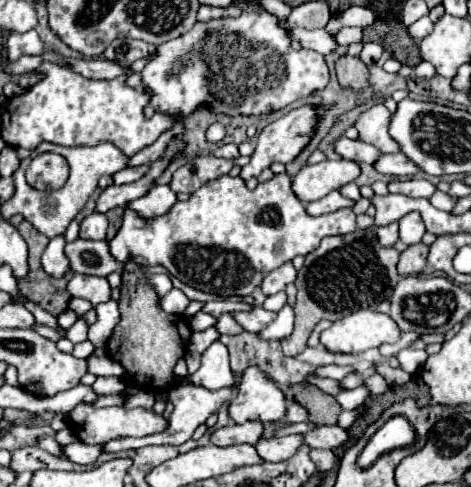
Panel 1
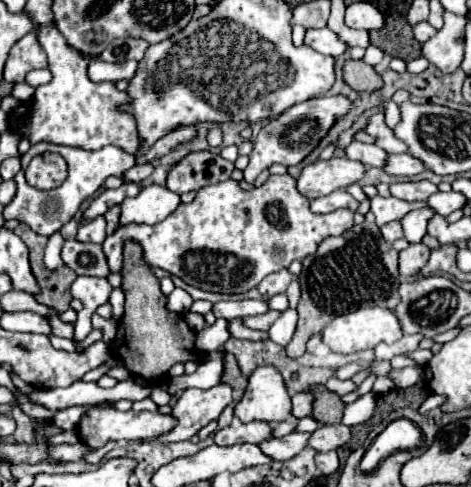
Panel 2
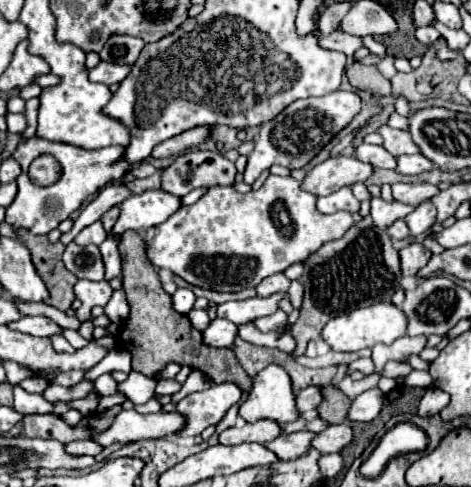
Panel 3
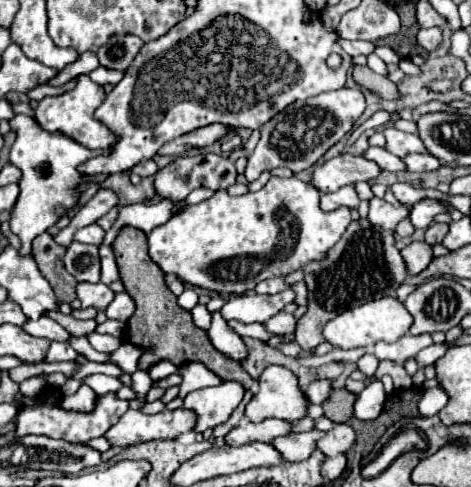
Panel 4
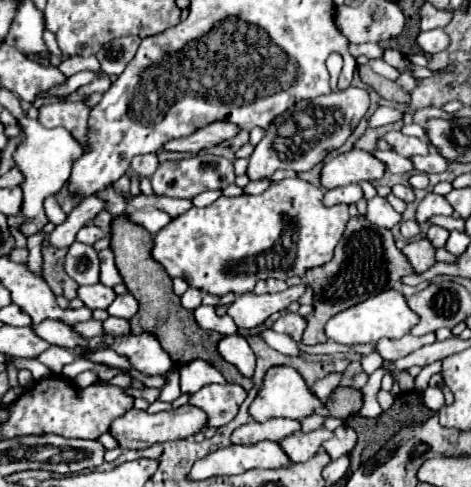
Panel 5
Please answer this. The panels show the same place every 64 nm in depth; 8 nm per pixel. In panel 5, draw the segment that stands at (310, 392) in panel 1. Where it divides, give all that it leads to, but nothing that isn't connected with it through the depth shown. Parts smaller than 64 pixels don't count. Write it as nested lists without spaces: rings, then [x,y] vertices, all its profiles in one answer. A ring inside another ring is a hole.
[[[338,386],[332,396],[326,400],[326,408],[330,410],[330,416],[346,420],[348,416],[356,414],[362,408],[362,392],[356,388],[344,388]]]

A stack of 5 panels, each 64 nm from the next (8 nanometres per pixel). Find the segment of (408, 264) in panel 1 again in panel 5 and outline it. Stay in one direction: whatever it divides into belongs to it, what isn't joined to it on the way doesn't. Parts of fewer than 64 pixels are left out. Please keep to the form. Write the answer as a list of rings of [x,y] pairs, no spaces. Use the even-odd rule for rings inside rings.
[[[428,238],[410,242],[408,246],[404,246],[402,252],[410,258],[410,264],[412,264],[414,272],[418,272],[418,274],[426,272],[428,268],[432,268],[432,264],[436,264],[436,262],[434,262],[434,252],[436,252],[436,248],[432,246],[432,242],[430,242]]]

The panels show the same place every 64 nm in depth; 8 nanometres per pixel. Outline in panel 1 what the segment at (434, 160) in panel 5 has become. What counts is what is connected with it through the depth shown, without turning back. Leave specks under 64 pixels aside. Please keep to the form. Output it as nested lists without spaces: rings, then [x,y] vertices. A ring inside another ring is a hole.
[[[402,152],[380,156],[380,160],[374,164],[374,168],[376,168],[380,174],[388,174],[388,176],[414,176],[414,174],[420,170],[420,168],[416,168],[416,164],[412,164],[412,160],[408,160],[408,156],[404,156]]]

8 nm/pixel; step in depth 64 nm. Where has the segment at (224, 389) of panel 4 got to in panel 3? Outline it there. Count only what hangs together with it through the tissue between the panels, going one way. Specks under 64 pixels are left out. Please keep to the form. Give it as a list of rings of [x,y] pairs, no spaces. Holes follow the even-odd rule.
[[[212,384],[208,390],[192,392],[178,402],[178,412],[186,416],[186,426],[178,436],[196,436],[204,428],[218,424],[226,412],[240,400],[242,390],[236,384]]]

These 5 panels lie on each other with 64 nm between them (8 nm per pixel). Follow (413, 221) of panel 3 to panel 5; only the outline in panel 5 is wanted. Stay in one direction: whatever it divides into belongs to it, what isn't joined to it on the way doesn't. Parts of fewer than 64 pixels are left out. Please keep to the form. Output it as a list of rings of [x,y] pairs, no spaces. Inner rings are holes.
[[[426,194],[424,200],[418,204],[418,210],[416,210],[416,222],[418,224],[426,224],[430,220],[430,216],[434,214],[444,214],[444,216],[452,216],[454,208],[450,206],[450,202],[440,196],[440,194]]]

